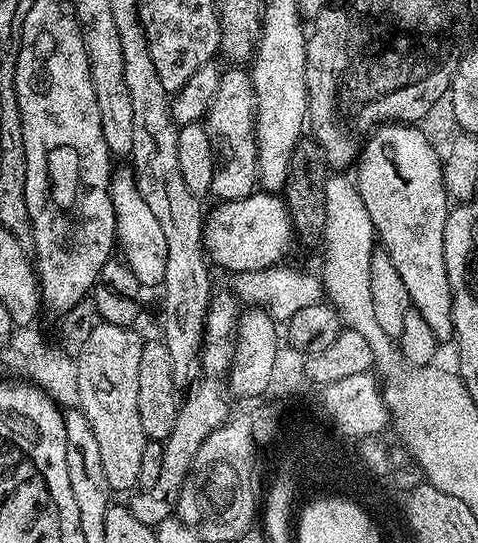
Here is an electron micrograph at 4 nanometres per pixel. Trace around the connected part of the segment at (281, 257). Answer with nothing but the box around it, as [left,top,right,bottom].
[202,191,296,275]

